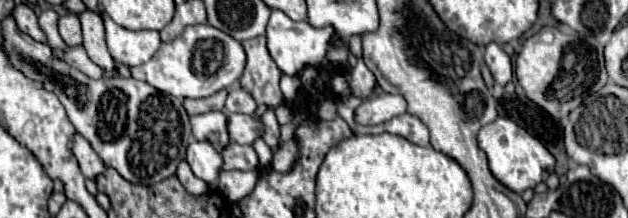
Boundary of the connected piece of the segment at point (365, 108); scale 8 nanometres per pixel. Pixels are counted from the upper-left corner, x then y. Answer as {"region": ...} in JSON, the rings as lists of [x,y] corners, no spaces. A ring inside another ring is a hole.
{"region":[[[383,92],[381,96],[373,96],[363,100],[355,108],[355,122],[363,126],[375,126],[381,122],[387,122],[399,114],[405,114],[407,102],[403,100],[401,94],[387,94]]]}

